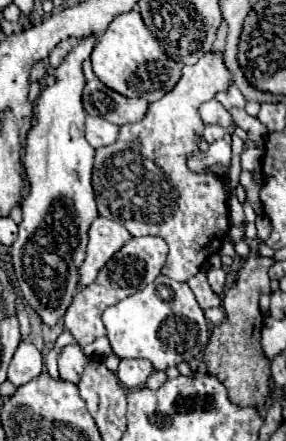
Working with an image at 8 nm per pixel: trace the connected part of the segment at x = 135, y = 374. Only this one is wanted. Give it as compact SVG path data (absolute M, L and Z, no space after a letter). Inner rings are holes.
M122 359L116 375L122 381L122 385L134 389L134 387L142 387L152 373L154 373L152 363L148 363L146 359Z

